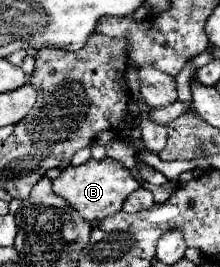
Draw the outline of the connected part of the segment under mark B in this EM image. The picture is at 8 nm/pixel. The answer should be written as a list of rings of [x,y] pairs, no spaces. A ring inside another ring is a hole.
[[[106,157],[104,161],[86,161],[78,167],[66,167],[54,183],[54,193],[64,197],[86,221],[100,221],[106,219],[122,209],[124,199],[140,187],[140,183],[130,175],[128,169],[124,169],[118,161]]]

